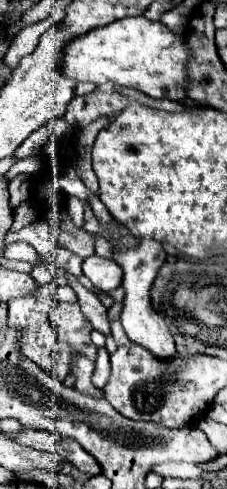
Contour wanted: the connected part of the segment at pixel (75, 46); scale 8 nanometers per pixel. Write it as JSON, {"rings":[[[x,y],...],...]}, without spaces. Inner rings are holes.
{"rings":[[[128,16],[72,38],[64,46],[58,72],[76,82],[92,82],[96,86],[114,82],[118,86],[140,90],[152,98],[182,100],[186,96],[184,60],[188,60],[188,44],[184,44],[184,36],[176,36],[160,22],[150,22],[144,16]]]}

